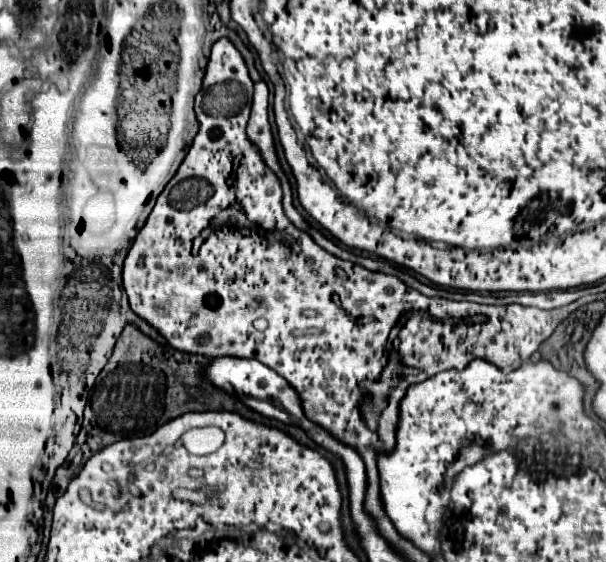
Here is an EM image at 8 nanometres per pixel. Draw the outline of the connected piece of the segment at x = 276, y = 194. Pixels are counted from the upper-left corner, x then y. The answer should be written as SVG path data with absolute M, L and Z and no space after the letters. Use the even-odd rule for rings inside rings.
M220 38L212 46L204 86L196 96L200 132L176 176L158 196L152 214L124 260L122 282L130 308L176 350L202 356L240 354L240 358L260 360L296 388L310 420L324 426L338 440L358 448L366 470L374 468L378 472L374 454L386 454L394 448L398 402L410 384L424 382L444 370L464 370L474 358L488 360L502 372L516 370L568 314L590 302L590 298L584 296L554 310L428 298L406 286L398 276L378 274L356 262L332 256L286 218L280 180L246 138L252 96L254 82L242 54L232 40ZM238 156L242 156L240 170L234 188L228 188L226 182ZM186 178L194 182L190 198L182 194ZM236 200L260 230L294 238L300 252L294 252L294 246L284 240L268 244L266 236L256 228L230 234L226 222L218 222L218 230L214 230L212 216ZM182 202L190 206L182 210ZM332 296L338 296L340 304ZM260 320L264 320L262 326L258 326ZM394 324L402 324L402 334L394 342L396 350L404 354L404 364L418 368L420 374L408 376L394 388L388 406L370 426L362 416L362 400L354 400L354 386L358 388L364 380L380 380L388 360L386 342Z

